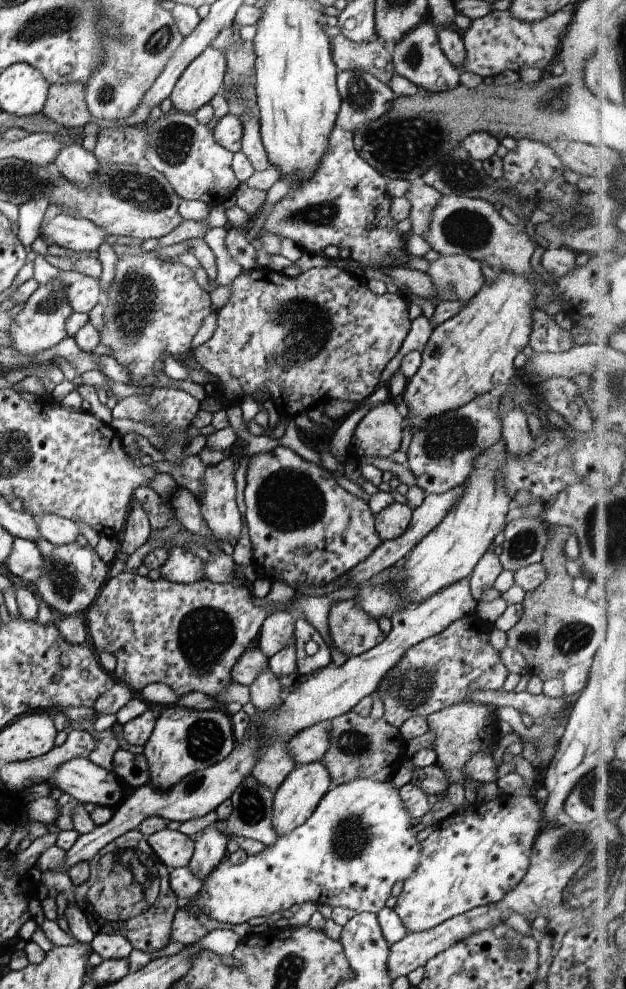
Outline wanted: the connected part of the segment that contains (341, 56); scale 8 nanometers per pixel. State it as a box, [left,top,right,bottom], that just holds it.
[331,32,395,86]

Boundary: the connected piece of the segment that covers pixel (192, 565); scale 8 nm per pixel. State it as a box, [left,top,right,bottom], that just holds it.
[160,545,205,583]

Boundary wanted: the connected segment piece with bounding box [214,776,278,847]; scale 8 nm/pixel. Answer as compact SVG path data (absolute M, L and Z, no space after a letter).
M251 776L229 798L233 809L226 820L218 819L215 828L228 836L244 837L273 845L278 834L271 823L274 791L261 785Z

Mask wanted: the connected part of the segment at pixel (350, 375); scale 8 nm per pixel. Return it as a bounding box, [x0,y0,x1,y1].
[191,266,415,418]

